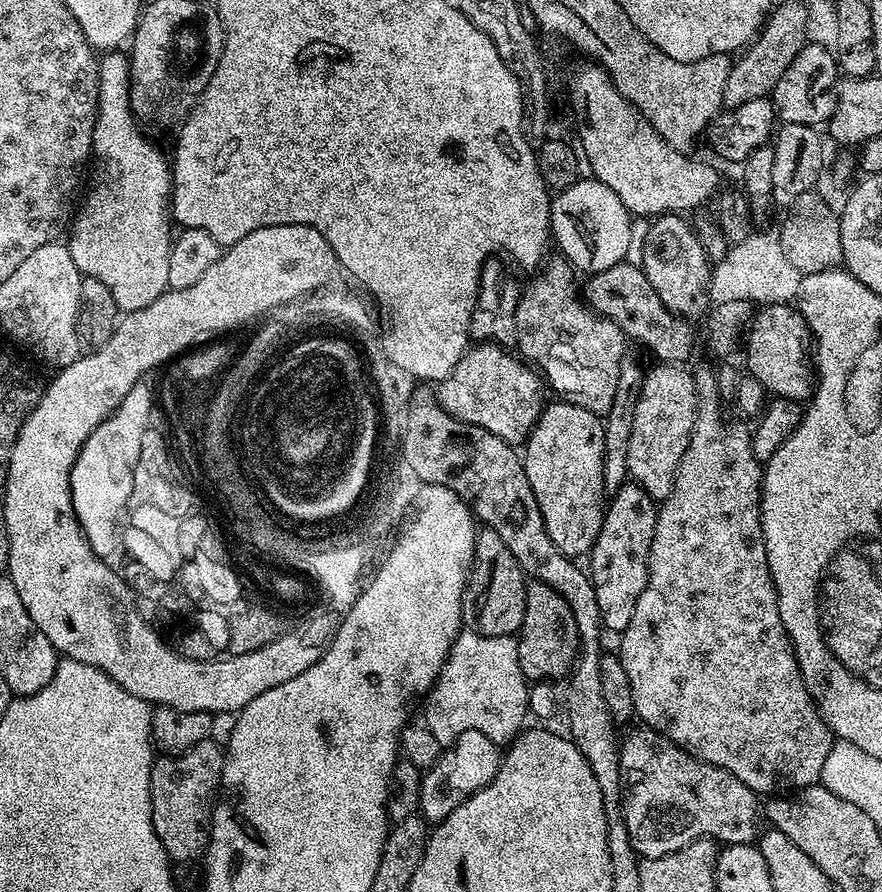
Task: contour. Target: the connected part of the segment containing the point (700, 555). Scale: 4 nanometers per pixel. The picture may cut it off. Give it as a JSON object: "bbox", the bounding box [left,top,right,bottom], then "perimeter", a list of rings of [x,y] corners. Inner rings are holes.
{"bbox":[618,368,834,794],"perimeter":[[[704,368],[694,376],[696,382],[696,421],[694,422],[694,430],[690,442],[686,446],[686,454],[682,454],[682,462],[678,462],[678,470],[671,477],[672,489],[668,492],[668,497],[665,498],[664,504],[659,505],[656,513],[656,529],[654,530],[654,538],[650,546],[650,554],[648,555],[648,581],[642,590],[642,594],[638,598],[638,602],[634,606],[634,618],[630,618],[630,626],[626,626],[626,630],[622,634],[621,646],[618,651],[618,657],[622,666],[626,670],[626,675],[630,680],[630,692],[633,694],[633,706],[635,715],[644,719],[641,720],[647,727],[653,728],[655,732],[661,732],[667,740],[672,740],[682,750],[686,750],[691,756],[697,756],[702,762],[718,766],[722,770],[726,770],[730,774],[734,774],[734,778],[738,778],[738,782],[742,782],[746,787],[751,788],[757,794],[763,792],[772,792],[768,794],[784,794],[789,790],[799,790],[809,788],[811,784],[817,783],[822,774],[822,766],[826,764],[826,754],[830,754],[834,737],[832,731],[828,728],[828,723],[820,716],[820,711],[816,709],[816,703],[810,698],[810,694],[804,685],[804,679],[800,673],[800,667],[796,661],[795,654],[792,653],[792,643],[786,634],[786,626],[782,626],[782,616],[778,614],[778,598],[774,590],[774,582],[772,575],[768,569],[766,562],[766,546],[764,545],[764,535],[762,534],[762,526],[760,525],[760,485],[762,483],[762,464],[756,460],[754,450],[752,449],[752,432],[749,425],[731,424],[730,421],[724,420],[724,412],[720,409],[720,392],[716,389],[716,376],[710,369]]]}

